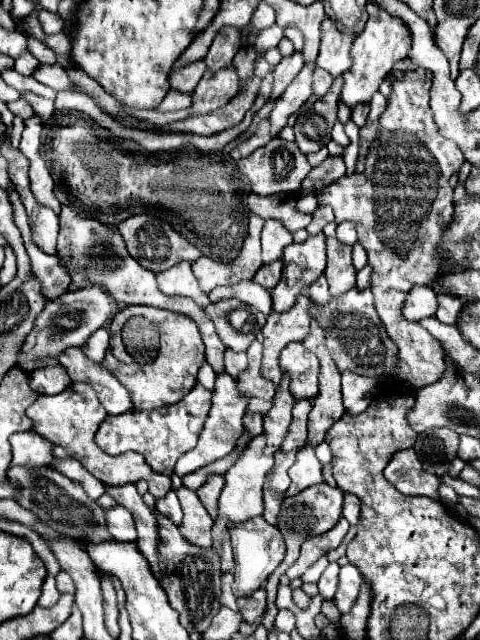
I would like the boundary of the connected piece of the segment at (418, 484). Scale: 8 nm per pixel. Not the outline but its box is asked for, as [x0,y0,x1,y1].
[385,450,441,500]

